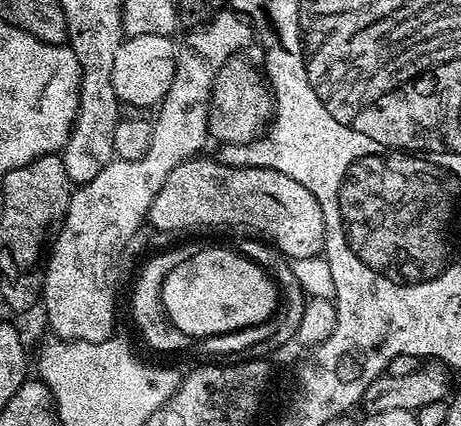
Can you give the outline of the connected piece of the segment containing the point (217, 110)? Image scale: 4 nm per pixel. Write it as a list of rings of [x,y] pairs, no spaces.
[[[244,58],[226,61],[212,83],[212,100],[208,103],[208,131],[221,145],[248,144],[269,127],[274,115],[272,89],[261,69]]]

